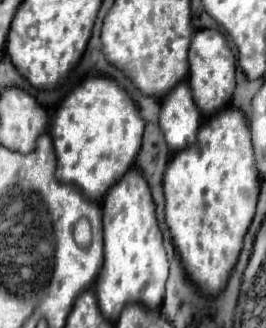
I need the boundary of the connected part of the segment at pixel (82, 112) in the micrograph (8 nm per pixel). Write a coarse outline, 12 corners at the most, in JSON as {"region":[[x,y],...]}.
{"region":[[84,80],[50,124],[56,180],[100,202],[134,166],[144,120]]}

